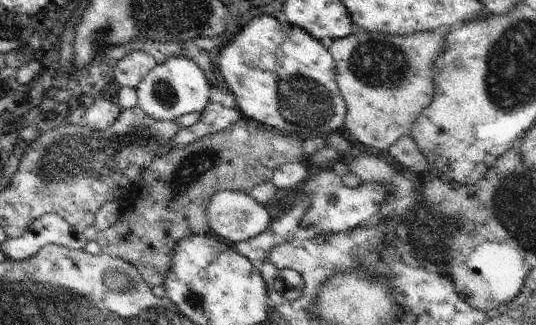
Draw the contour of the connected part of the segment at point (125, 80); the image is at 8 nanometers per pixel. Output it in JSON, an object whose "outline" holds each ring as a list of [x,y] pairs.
{"outline":[[[138,50],[128,53],[117,63],[113,76],[121,87],[135,88],[158,64],[157,59],[146,50]]]}

